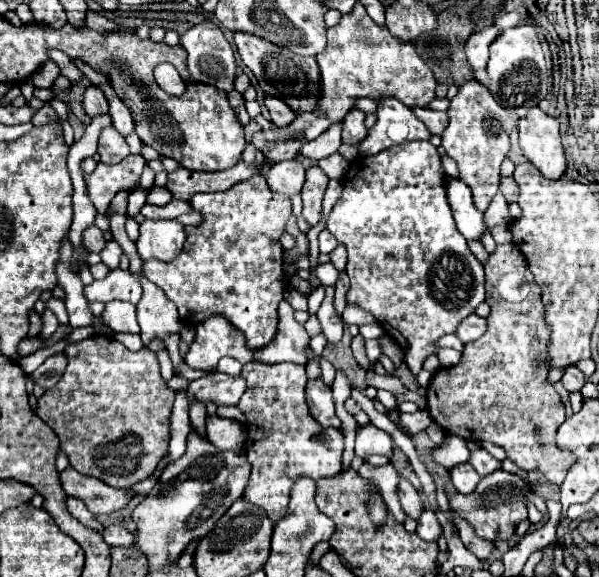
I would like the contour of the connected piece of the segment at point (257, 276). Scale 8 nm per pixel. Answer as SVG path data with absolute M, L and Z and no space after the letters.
M253 175L247 181L233 185L229 191L197 193L189 203L203 215L203 223L195 229L189 229L187 241L173 261L145 261L143 277L161 287L165 295L177 305L181 323L197 325L197 321L219 313L245 333L247 347L251 351L269 345L277 333L277 307L283 299L283 289L287 281L283 273L283 247L279 243L279 237L283 235L285 223L291 215L291 201L285 195L273 193L267 187L263 175Z

